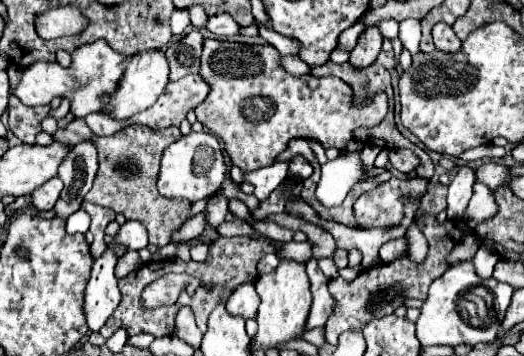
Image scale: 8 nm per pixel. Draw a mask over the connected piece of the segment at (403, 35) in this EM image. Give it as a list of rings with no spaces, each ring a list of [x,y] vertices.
[[[403,20],[401,28],[399,28],[399,40],[403,42],[403,46],[415,54],[419,50],[419,42],[421,42],[421,26],[417,20]]]

